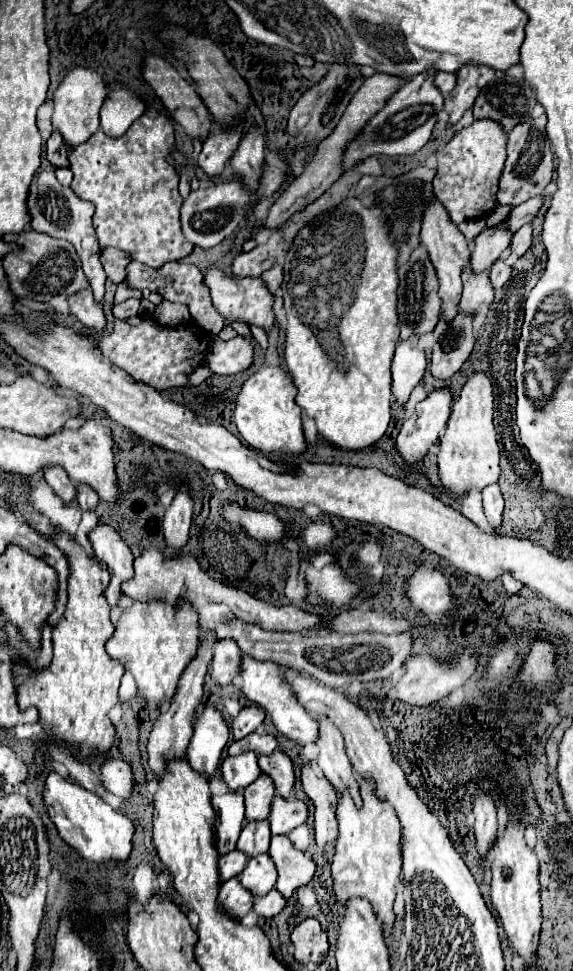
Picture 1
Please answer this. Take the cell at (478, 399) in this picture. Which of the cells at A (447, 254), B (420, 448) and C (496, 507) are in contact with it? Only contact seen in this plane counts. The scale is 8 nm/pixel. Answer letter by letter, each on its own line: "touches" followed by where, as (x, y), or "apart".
A: apart
B: touches (446, 421)
C: touches (489, 483)

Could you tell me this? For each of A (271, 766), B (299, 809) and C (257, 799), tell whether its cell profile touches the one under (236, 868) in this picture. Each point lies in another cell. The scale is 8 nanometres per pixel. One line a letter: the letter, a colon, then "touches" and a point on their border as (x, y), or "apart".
A: apart
B: apart
C: apart

